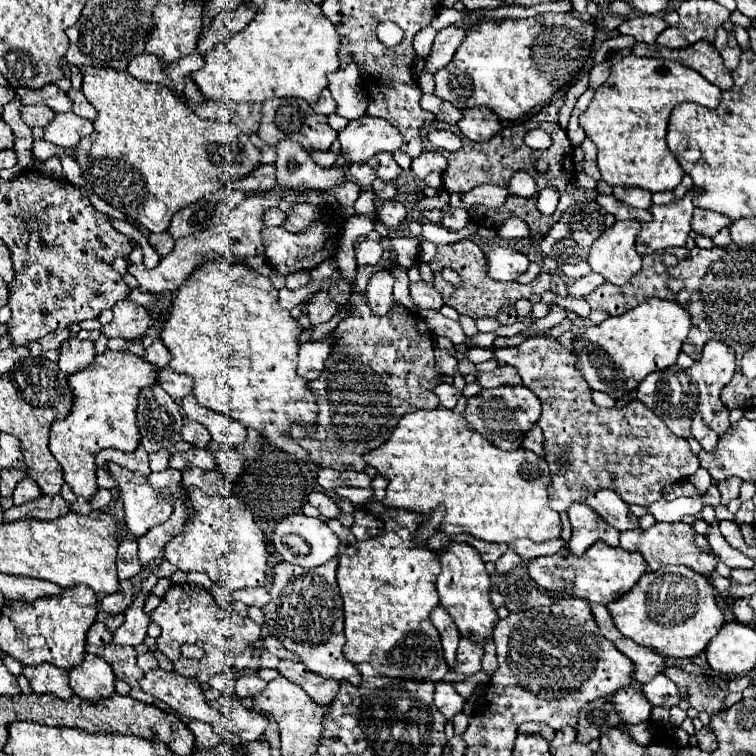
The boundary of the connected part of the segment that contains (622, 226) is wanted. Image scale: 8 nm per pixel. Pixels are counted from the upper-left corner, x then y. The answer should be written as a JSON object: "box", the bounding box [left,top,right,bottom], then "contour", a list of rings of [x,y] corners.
{"box":[589,220,641,286],"contour":[[[637,220],[615,222],[591,246],[589,266],[607,282],[623,286],[641,268],[641,256],[635,252],[635,236],[639,234]]]}

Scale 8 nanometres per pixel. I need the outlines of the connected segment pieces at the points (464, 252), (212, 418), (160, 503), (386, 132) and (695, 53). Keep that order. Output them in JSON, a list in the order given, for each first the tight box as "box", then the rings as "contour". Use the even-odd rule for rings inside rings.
[{"box":[435,240,537,318],"contour":[[[461,240],[451,244],[451,268],[459,274],[461,284],[453,286],[445,282],[439,276],[439,270],[435,270],[435,288],[441,292],[443,302],[451,308],[455,308],[459,314],[467,314],[471,318],[485,318],[485,316],[497,316],[503,306],[515,306],[519,298],[529,298],[531,294],[537,294],[537,280],[523,286],[519,282],[495,282],[487,274],[487,256],[481,252],[481,248],[471,240]]]},{"box":[181,394,247,446],"contour":[[[193,394],[181,400],[181,410],[189,420],[203,424],[207,428],[207,432],[211,434],[211,438],[217,440],[219,444],[237,446],[237,444],[245,442],[245,438],[247,438],[247,428],[243,424],[235,422],[235,418],[231,418],[227,414],[219,414],[219,412],[199,406]]]},{"box":[107,462,173,538],"contour":[[[107,462],[107,468],[117,482],[117,490],[121,492],[127,528],[135,538],[169,520],[173,512],[169,494],[155,494],[155,490],[147,486],[147,476],[141,472],[131,472],[115,462]]]},{"box":[341,116,403,164],"contour":[[[361,116],[351,120],[341,132],[341,158],[347,164],[367,162],[371,156],[379,152],[395,152],[399,150],[403,138],[399,130],[387,124],[383,118]]]},{"box":[631,42,733,90],"contour":[[[637,42],[631,48],[631,52],[635,56],[659,56],[659,58],[681,62],[687,68],[695,68],[705,80],[709,80],[711,84],[719,86],[721,90],[727,90],[727,88],[733,86],[731,72],[727,72],[719,52],[709,42],[697,42],[695,46],[681,48],[681,50],[671,50],[671,48],[657,46],[657,44],[651,46],[651,44]]]}]

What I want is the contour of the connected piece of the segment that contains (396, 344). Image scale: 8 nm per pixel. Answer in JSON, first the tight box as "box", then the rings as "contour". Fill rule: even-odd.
{"box":[293,290,441,470],"contour":[[[353,290],[349,306],[353,308],[351,318],[343,320],[335,328],[335,348],[325,360],[325,368],[317,380],[309,382],[309,388],[317,400],[317,432],[311,436],[299,426],[293,428],[293,438],[311,454],[311,462],[319,468],[335,470],[363,470],[365,462],[361,460],[367,452],[383,446],[391,436],[391,430],[397,426],[399,418],[407,412],[419,408],[439,406],[439,398],[433,392],[441,380],[441,370],[435,362],[435,336],[427,324],[417,314],[405,314],[399,308],[387,316],[375,316],[367,308],[367,298]]]}

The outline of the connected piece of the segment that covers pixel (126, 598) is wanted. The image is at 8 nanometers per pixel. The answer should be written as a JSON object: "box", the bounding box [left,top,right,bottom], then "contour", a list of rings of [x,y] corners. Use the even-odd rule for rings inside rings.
{"box":[99,580,135,614],"contour":[[[121,580],[121,590],[119,592],[113,592],[113,594],[107,594],[101,598],[99,606],[109,612],[109,614],[123,614],[131,602],[135,600],[135,588],[133,588],[133,582],[131,580]]]}

